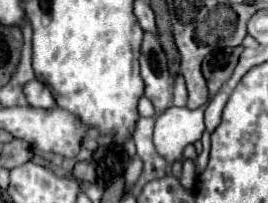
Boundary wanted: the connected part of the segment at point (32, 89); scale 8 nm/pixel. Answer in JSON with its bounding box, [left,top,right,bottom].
[23,81,55,109]

